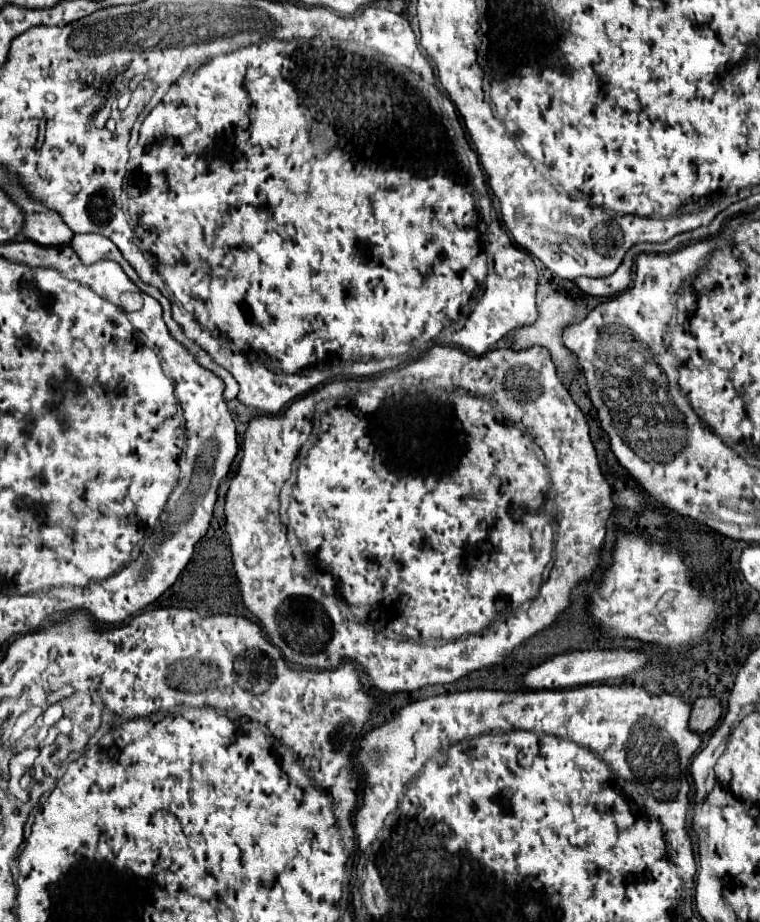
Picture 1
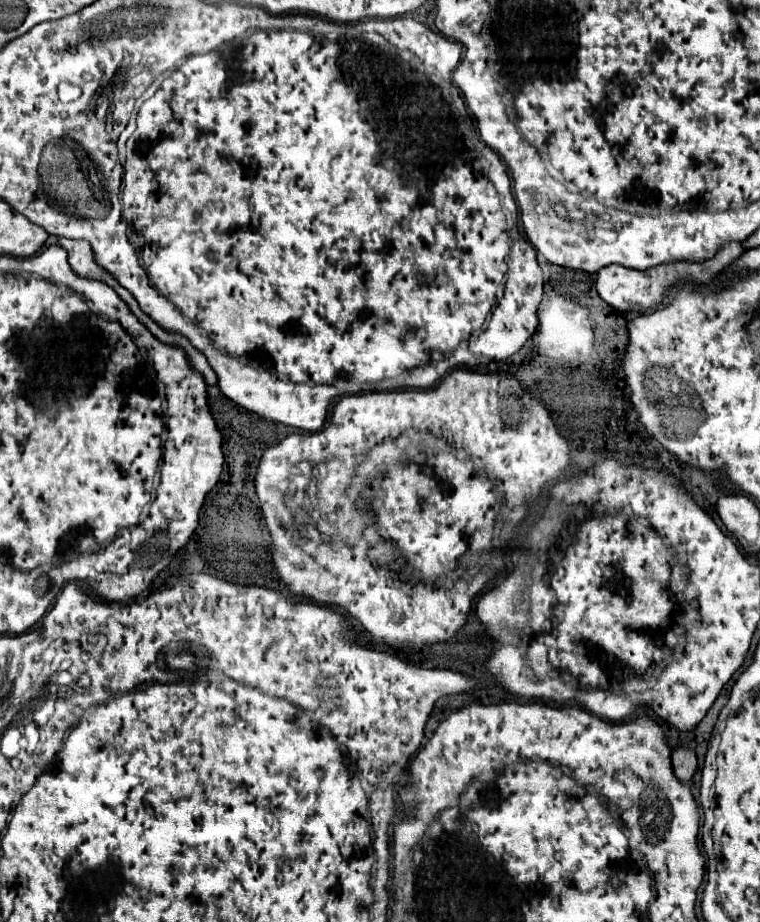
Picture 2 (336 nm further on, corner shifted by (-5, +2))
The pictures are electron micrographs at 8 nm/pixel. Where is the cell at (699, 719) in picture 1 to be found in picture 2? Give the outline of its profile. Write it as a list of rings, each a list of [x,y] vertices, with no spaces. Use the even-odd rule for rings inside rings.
[[[674,747],[674,751],[672,751],[672,767],[674,767],[676,777],[682,783],[688,783],[692,779],[692,775],[696,773],[696,769],[698,769],[698,759],[696,759],[694,749],[690,749],[690,747]]]

